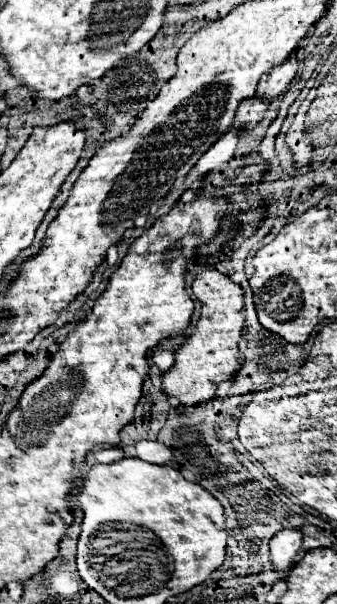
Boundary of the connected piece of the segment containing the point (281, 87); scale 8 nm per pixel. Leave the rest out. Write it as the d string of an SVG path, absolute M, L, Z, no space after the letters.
M291 56L285 64L275 66L271 70L271 74L261 78L259 88L257 88L257 98L265 100L265 102L275 100L279 94L283 94L287 90L287 86L295 78L295 72L297 72L297 60L295 60L295 56Z

